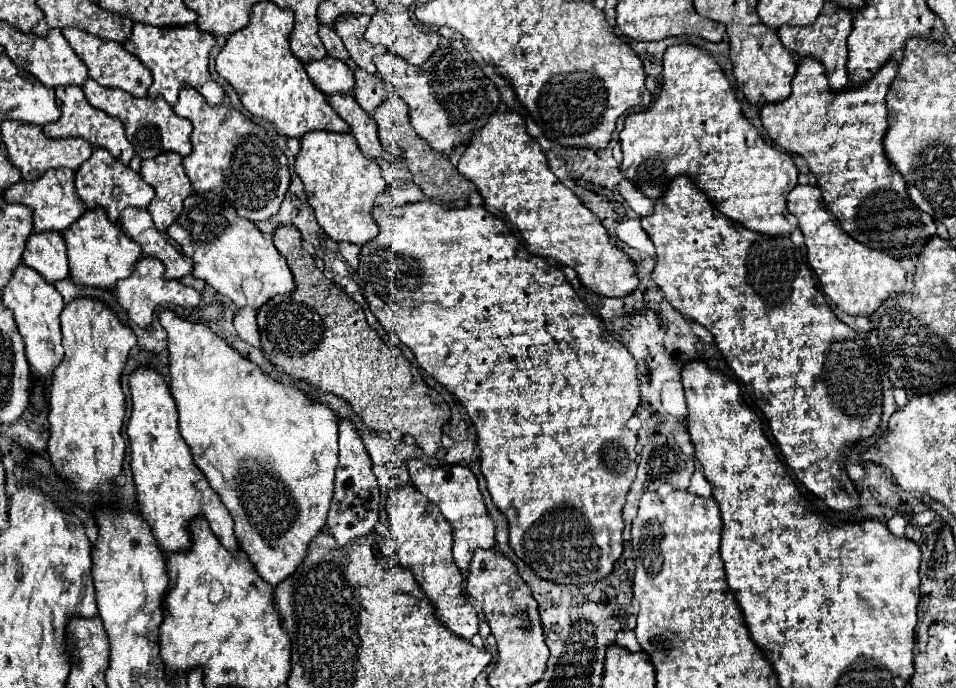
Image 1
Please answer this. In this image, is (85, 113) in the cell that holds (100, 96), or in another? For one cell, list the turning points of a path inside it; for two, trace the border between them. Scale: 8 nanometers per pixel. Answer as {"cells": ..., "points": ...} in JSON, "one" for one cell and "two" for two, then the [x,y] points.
{"cells":"two","points":[[82,86],[83,92],[91,106],[104,110],[109,116],[118,118],[125,125],[127,140],[133,146],[136,154]]}

